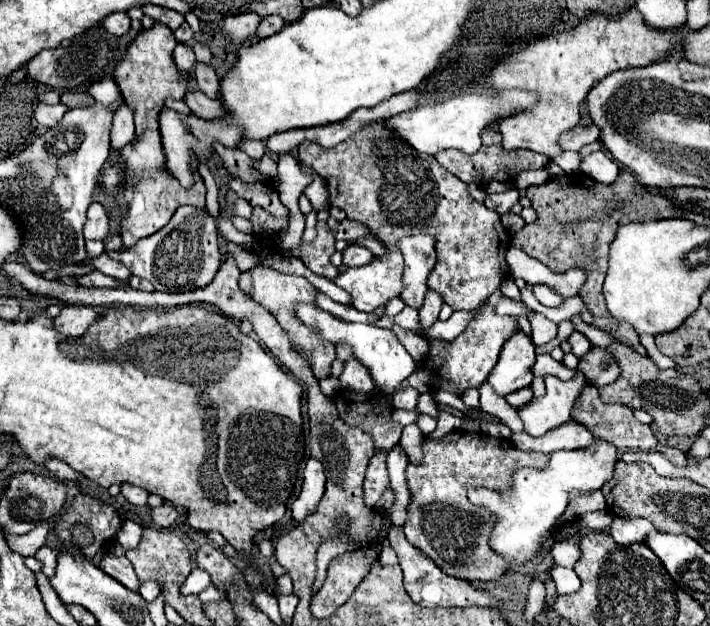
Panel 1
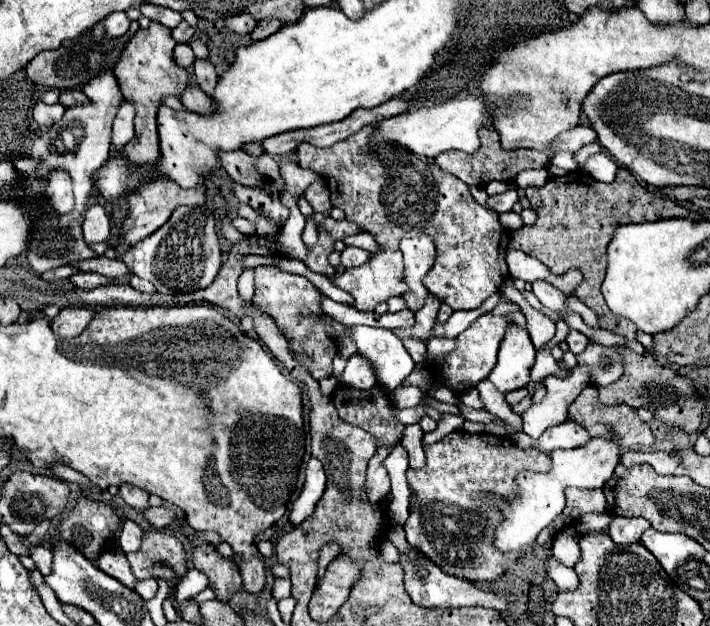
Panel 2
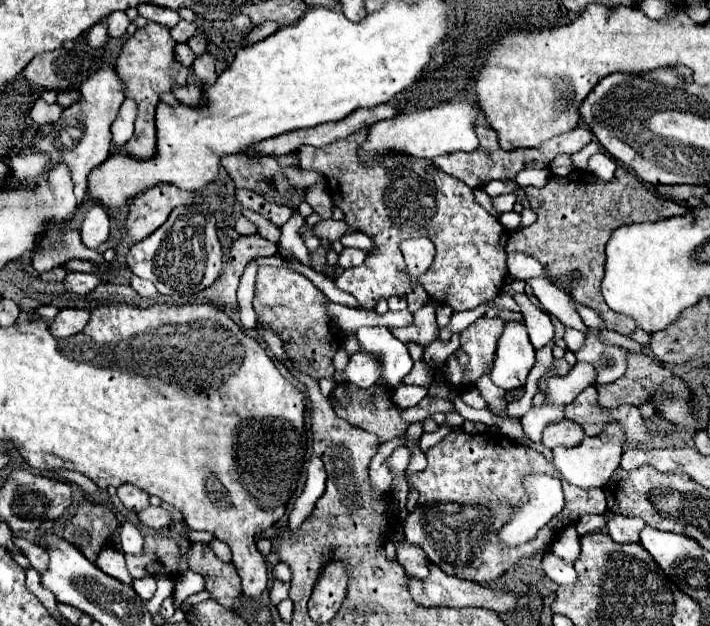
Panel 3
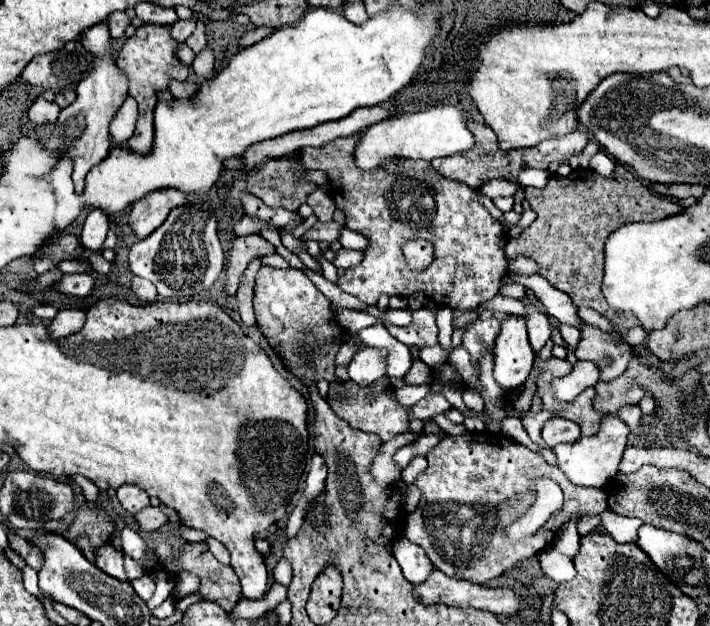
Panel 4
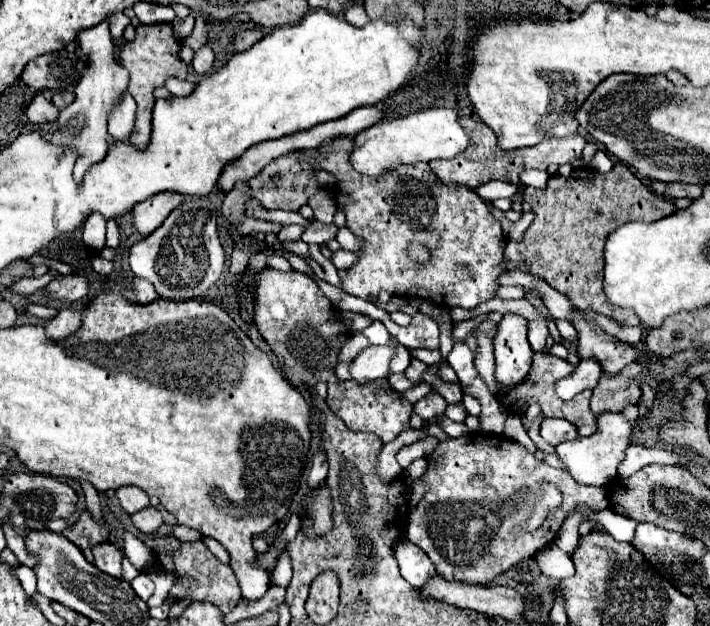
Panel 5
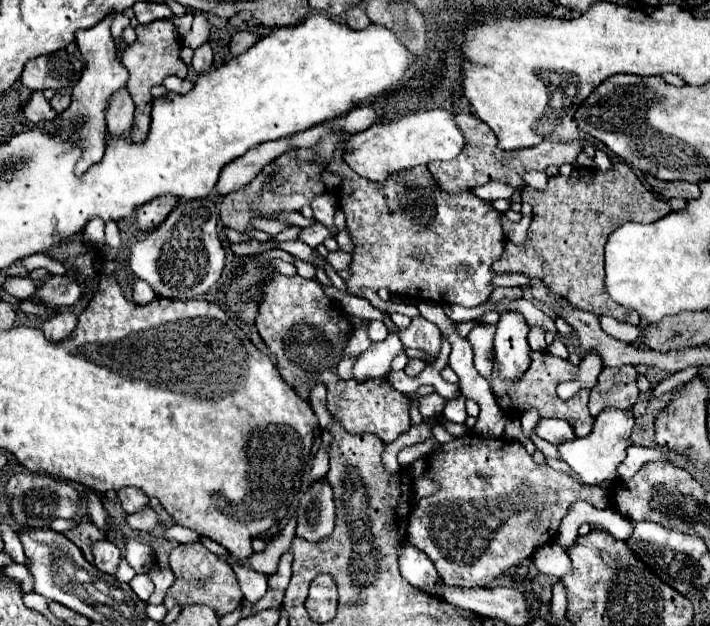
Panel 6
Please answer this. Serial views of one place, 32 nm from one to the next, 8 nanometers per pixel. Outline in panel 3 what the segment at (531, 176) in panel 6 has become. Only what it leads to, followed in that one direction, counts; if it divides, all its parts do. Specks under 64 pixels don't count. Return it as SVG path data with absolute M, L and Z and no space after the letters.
M524 169L520 171L520 174L516 176L516 182L520 188L526 188L526 186L544 186L551 178L550 170L546 169Z

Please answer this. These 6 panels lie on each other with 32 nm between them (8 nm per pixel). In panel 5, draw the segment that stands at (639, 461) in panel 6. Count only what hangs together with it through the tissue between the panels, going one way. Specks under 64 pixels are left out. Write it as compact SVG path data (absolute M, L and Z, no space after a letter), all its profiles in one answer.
M631 444L625 451L624 462L618 466L618 476L632 476L646 464L678 466L680 460L678 460L678 452Z

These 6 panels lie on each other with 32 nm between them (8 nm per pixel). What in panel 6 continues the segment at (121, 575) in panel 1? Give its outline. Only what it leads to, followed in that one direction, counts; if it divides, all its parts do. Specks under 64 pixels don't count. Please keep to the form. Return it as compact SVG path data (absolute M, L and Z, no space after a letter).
M100 540L98 544L92 544L94 554L94 566L100 568L100 572L114 574L120 562L120 550L110 540Z

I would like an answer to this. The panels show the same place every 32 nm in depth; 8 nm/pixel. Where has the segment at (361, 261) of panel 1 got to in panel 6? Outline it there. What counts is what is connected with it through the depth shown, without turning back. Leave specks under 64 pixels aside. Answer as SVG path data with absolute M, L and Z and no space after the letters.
M342 250L330 252L330 254L326 256L326 262L328 262L336 272L340 272L340 270L348 268L348 266L350 266L350 260L352 260L352 256L350 256L350 254L346 254L346 252L342 252Z

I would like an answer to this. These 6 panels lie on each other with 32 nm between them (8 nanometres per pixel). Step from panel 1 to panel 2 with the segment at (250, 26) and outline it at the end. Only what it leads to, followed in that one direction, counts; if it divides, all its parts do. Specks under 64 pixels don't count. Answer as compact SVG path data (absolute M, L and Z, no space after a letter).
M236 14L236 16L228 18L228 26L236 34L246 36L246 34L250 34L256 28L256 20L252 20L252 16L248 16L248 14Z

